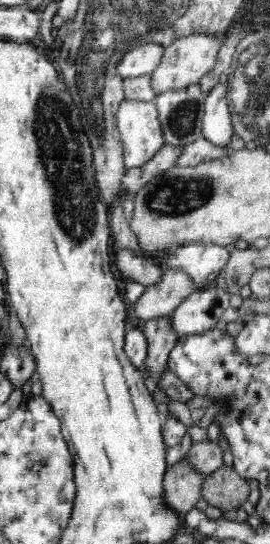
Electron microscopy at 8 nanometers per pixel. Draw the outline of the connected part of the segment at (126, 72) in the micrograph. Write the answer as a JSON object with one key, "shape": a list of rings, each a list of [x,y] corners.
{"shape":[[[144,44],[127,51],[117,62],[114,71],[123,79],[145,76],[155,72],[164,55],[157,44]]]}

